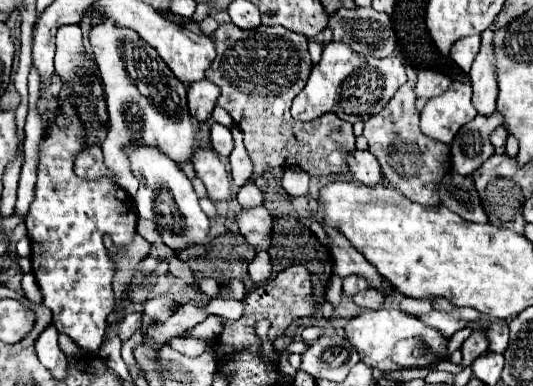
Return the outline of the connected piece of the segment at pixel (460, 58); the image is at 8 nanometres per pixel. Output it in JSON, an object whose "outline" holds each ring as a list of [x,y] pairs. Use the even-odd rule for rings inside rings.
{"outline":[[[478,35],[462,37],[462,39],[458,39],[458,41],[452,45],[450,57],[456,61],[456,65],[458,65],[462,71],[468,73],[478,51],[480,51],[480,37],[478,37]]]}

